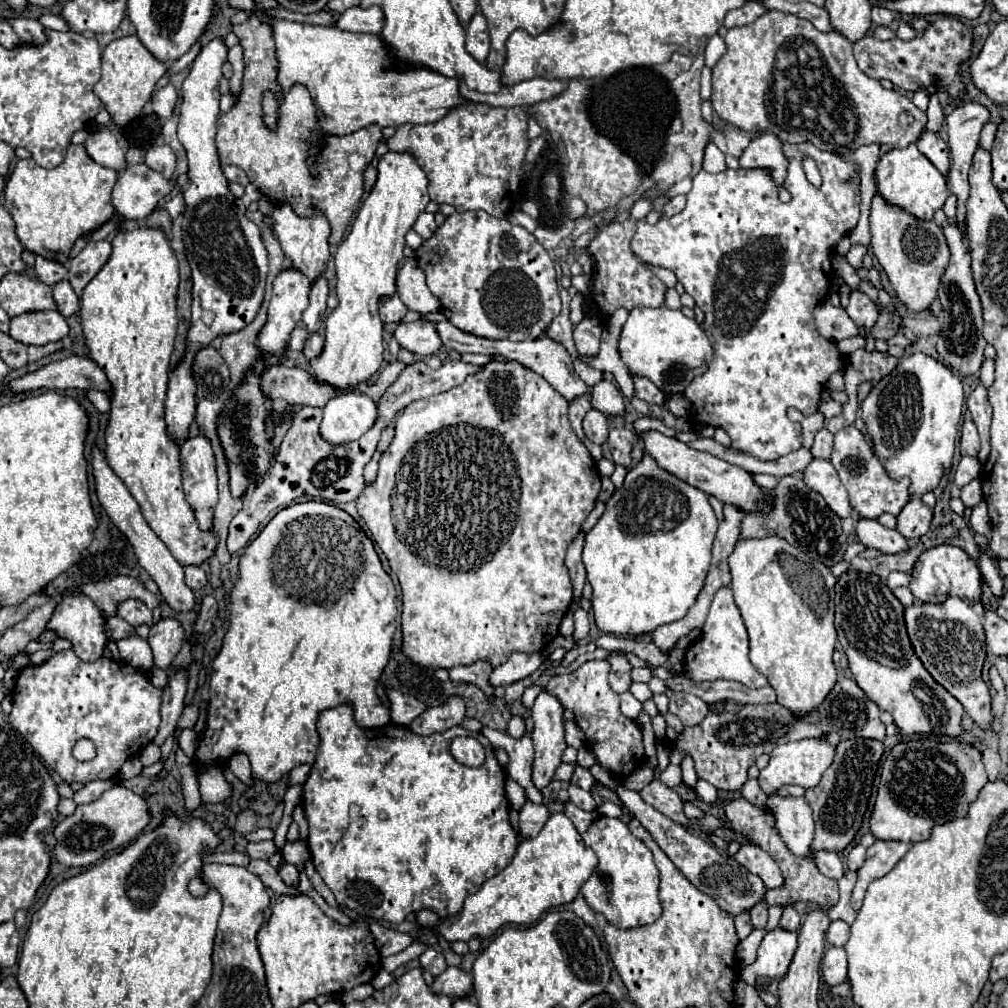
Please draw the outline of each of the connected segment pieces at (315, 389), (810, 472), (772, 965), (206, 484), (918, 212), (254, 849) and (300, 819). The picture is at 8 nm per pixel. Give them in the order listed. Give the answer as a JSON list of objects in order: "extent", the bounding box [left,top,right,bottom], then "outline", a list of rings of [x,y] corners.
[{"extent":[262,365,340,407],"outline":[[[270,365],[262,375],[262,391],[270,399],[282,399],[290,405],[314,405],[324,407],[328,399],[336,397],[340,389],[330,383],[318,381],[312,373],[304,369],[290,369],[286,365]]]},{"extent":[804,459,852,517],"outline":[[[814,459],[806,471],[804,471],[804,479],[808,487],[814,487],[814,491],[818,491],[828,507],[838,515],[838,517],[848,517],[852,513],[852,507],[848,503],[848,493],[842,487],[836,469],[832,467],[830,461],[824,459]]]},{"extent":[742,927,796,985],"outline":[[[776,927],[768,931],[760,943],[758,957],[754,963],[744,965],[742,969],[742,981],[752,985],[758,977],[784,977],[790,965],[790,959],[796,951],[796,931],[786,931],[782,927]]]},{"extent":[180,433,218,531],"outline":[[[192,433],[190,439],[186,439],[180,445],[180,463],[182,463],[182,485],[184,485],[184,495],[190,507],[194,509],[196,521],[200,531],[210,531],[212,529],[212,515],[214,507],[218,503],[218,489],[216,489],[216,469],[214,469],[214,453],[210,447],[210,441],[200,435]]]},{"extent":[876,143,950,219],"outline":[[[910,143],[904,149],[892,149],[884,153],[876,165],[876,183],[878,191],[888,203],[894,203],[906,211],[910,211],[918,219],[932,219],[938,209],[950,197],[950,189],[946,177],[932,165],[932,161],[922,155],[916,143]]]},{"extent":[248,841,278,859],"outline":[[[274,841],[248,843],[248,855],[252,859],[270,859],[274,853],[278,853],[278,847],[274,845]]]},{"extent":[294,805,308,839],"outline":[[[296,805],[296,807],[294,807],[294,821],[296,821],[298,827],[300,827],[300,837],[306,839],[306,837],[308,837],[308,823],[306,823],[306,817],[304,817],[304,809],[302,809],[302,805]]]}]

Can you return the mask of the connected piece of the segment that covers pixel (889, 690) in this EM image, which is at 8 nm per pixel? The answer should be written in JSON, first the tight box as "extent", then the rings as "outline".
{"extent":[834,569,962,735],"outline":[[[848,569],[834,585],[836,631],[838,641],[848,657],[852,677],[878,703],[890,711],[900,733],[938,733],[960,735],[962,705],[940,683],[932,679],[912,649],[904,623],[904,605],[894,597],[888,585],[874,573]]]}

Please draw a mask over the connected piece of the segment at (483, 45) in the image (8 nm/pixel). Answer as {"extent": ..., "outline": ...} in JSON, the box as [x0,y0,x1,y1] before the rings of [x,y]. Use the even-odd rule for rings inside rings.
{"extent":[466,13,490,63],"outline":[[[476,13],[466,27],[466,51],[480,63],[484,63],[484,59],[488,57],[490,37],[488,37],[486,19],[482,13]]]}

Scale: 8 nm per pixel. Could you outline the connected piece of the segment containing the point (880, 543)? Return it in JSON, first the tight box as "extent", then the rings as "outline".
{"extent":[856,519,910,555],"outline":[[[860,519],[858,527],[856,527],[856,535],[858,535],[862,545],[878,549],[878,551],[888,553],[888,555],[906,553],[910,549],[908,541],[896,529],[886,529],[878,521]]]}

